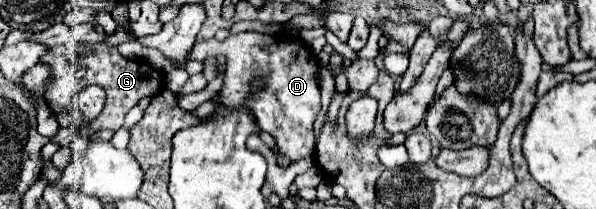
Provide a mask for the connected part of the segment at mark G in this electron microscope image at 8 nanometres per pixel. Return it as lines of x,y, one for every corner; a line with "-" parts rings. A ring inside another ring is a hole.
94,44
94,52
86,56
76,56
76,46
64,48
56,46
52,48
42,62
48,62
52,68
52,78
48,80
48,90
46,90
46,102
48,108
54,112
56,120
60,126
76,126
78,134
88,138
92,132
98,130
118,130
122,128
126,112
130,112
142,98
154,98
164,90
164,74
156,70
146,58
124,58
118,54
114,46
104,46
104,44
-
100,58
100,64
98,64
-
96,84
106,90
106,106
102,114
92,120
92,122
82,122
82,114
76,112
72,96
78,94
82,88

